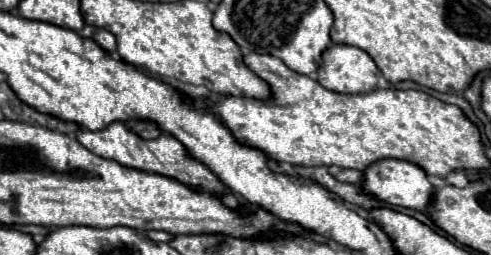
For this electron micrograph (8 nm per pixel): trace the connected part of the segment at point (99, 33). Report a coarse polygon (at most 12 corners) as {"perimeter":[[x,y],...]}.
{"perimeter":[[85,26],[79,34],[115,52],[115,36],[105,28]]}

